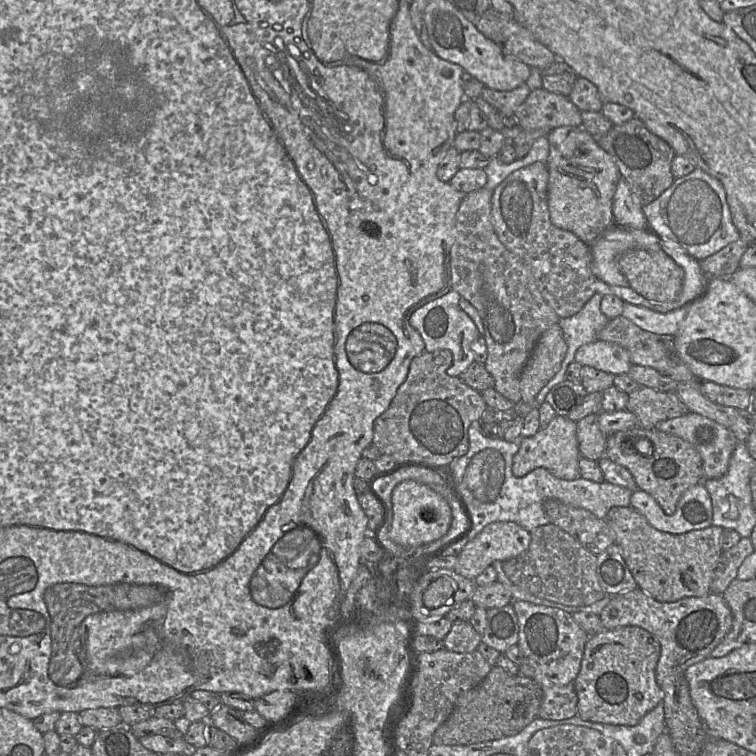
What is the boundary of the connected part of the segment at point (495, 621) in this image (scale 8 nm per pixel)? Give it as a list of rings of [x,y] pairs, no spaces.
[[[512,604],[487,610],[487,626],[482,642],[504,653],[509,647],[518,644],[519,621]]]

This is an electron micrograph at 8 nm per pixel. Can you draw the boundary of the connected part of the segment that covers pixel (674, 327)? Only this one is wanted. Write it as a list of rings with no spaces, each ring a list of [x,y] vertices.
[[[624,303],[622,315],[643,330],[660,334],[676,335],[685,319],[687,307],[683,306],[667,313]]]

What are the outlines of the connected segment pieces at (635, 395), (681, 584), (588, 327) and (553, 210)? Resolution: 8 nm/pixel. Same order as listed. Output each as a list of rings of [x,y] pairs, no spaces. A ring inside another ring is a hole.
[[[646,386],[628,394],[626,410],[637,417],[638,426],[644,429],[656,428],[659,422],[689,411],[676,392],[662,392]]]
[[[632,506],[612,507],[605,519],[638,588],[645,593],[660,602],[675,602],[711,593],[714,570],[722,553],[722,527],[711,525],[682,534],[662,532]]]
[[[595,293],[575,315],[560,318],[559,325],[567,343],[567,352],[558,373],[540,390],[535,405],[540,406],[546,400],[548,392],[565,380],[568,366],[575,361],[577,350],[585,344],[598,340],[599,332],[609,323],[609,319],[601,311],[603,295]]]
[[[558,127],[547,134],[549,156],[548,210],[551,223],[575,234],[591,246],[606,230],[616,225],[613,198],[621,173],[614,159],[582,128]]]

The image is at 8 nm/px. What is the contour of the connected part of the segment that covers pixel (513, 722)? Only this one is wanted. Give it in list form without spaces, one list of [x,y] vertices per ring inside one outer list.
[[[498,665],[476,687],[463,693],[448,719],[433,735],[435,745],[469,745],[518,734],[538,717],[543,690],[533,679],[512,675]]]

